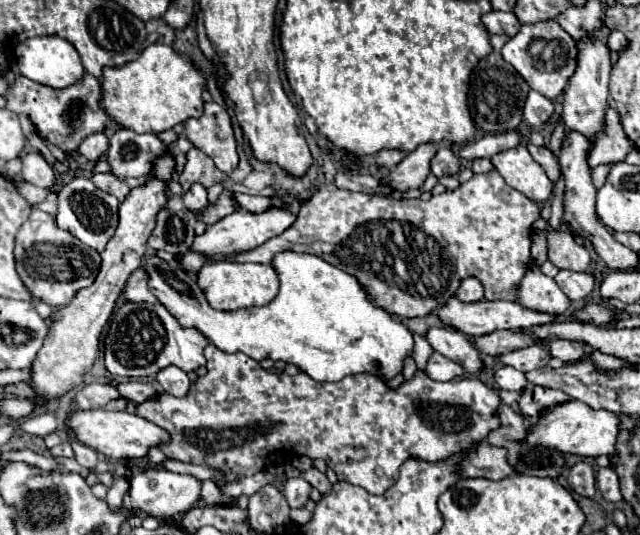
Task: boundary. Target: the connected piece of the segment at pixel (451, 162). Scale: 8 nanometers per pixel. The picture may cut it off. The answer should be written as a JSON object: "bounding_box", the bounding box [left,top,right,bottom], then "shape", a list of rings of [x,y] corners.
{"bounding_box":[432,147,460,177],"shape":[[[440,147],[436,157],[432,159],[432,173],[436,177],[444,177],[444,175],[456,175],[460,171],[460,159],[458,155],[450,149],[450,147]]]}

